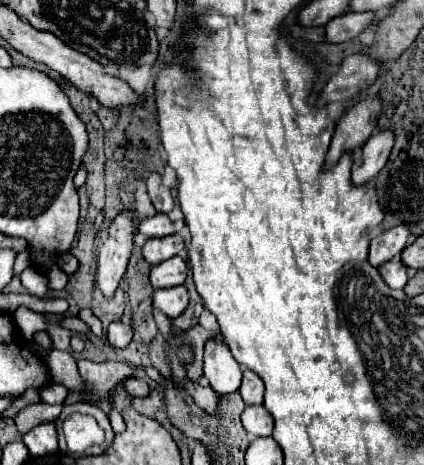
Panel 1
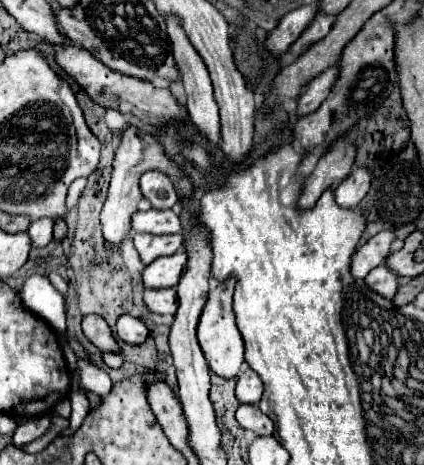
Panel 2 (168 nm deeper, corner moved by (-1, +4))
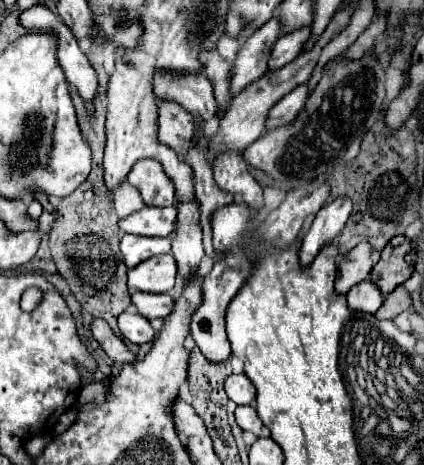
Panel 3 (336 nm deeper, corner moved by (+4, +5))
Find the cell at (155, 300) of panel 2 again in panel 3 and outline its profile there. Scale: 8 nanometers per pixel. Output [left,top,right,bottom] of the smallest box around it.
[132,293,174,319]

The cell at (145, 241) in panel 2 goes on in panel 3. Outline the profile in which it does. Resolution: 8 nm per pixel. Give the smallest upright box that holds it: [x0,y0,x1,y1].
[120,235,170,269]

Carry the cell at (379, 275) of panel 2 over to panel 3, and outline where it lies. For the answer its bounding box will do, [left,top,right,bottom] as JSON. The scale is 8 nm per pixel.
[346,279,384,313]

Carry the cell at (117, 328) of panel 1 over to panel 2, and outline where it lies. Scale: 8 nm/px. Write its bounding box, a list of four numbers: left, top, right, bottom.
[117,314,149,344]

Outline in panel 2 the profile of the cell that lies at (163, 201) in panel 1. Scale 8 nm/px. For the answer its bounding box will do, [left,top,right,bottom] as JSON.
[141,170,179,208]

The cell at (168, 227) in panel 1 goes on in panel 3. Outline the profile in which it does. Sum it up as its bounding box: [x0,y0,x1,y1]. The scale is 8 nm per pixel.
[118,207,176,237]

